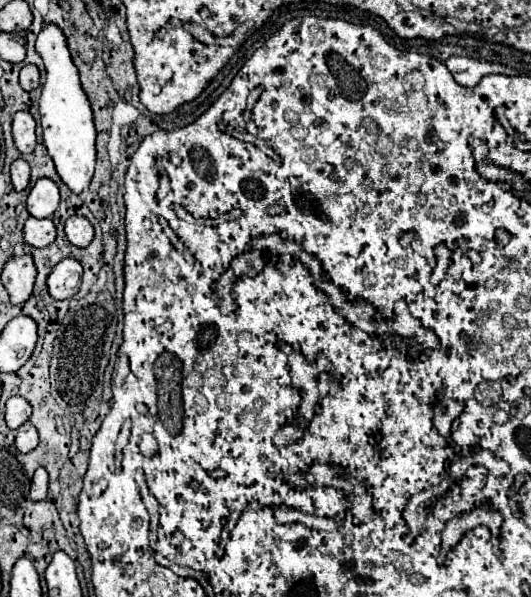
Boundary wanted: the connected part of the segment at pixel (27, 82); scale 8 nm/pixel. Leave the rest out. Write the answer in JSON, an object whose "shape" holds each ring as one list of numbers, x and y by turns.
{"shape":[[24,65,22,71,20,71,20,85,26,89,26,91,32,91,38,87,38,81,40,81,40,71,36,65]]}

